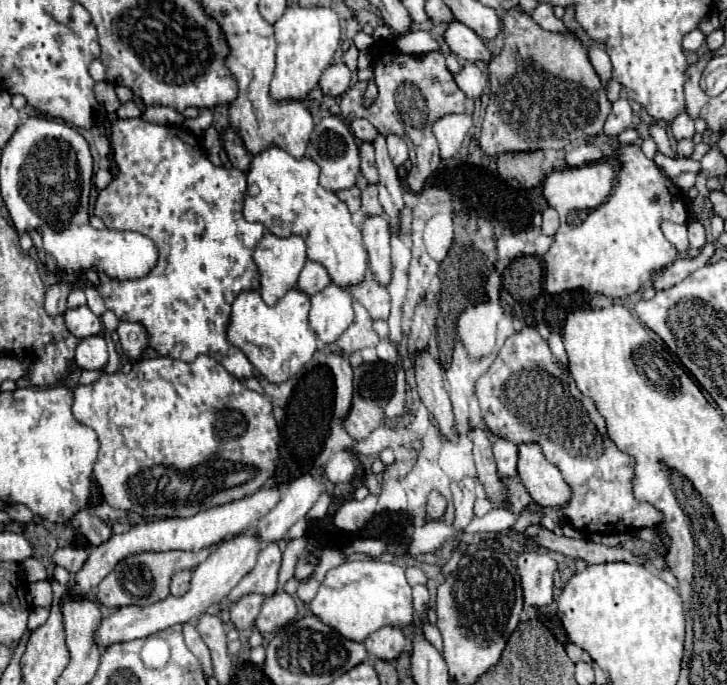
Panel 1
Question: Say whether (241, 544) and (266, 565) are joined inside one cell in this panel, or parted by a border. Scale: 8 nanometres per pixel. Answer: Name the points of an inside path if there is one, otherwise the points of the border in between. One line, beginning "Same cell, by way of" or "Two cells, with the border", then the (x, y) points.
Two cells, with the border (223, 603), (228, 593), (240, 582), (240, 579), (248, 571), (252, 570), (252, 567), (256, 564), (258, 553), (265, 547), (265, 544)

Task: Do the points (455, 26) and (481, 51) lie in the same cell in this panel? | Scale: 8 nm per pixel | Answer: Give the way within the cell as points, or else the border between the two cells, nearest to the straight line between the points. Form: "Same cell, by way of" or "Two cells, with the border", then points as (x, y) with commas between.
Same cell, by way of (469, 37)

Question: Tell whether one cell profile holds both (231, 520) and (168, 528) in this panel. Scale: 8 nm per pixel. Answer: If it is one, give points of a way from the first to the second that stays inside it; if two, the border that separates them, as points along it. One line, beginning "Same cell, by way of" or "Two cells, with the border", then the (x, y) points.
Same cell, by way of (179, 523)

